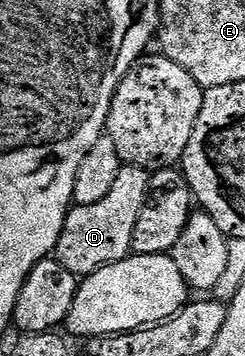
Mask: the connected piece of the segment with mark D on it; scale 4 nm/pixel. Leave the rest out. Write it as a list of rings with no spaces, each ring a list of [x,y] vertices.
[[[121,165],[114,188],[110,188],[104,199],[98,200],[98,204],[73,205],[69,209],[54,251],[62,268],[70,268],[70,272],[77,276],[87,276],[132,254],[134,224],[138,224],[138,216],[142,216],[142,208],[148,202],[149,177],[149,171]]]

